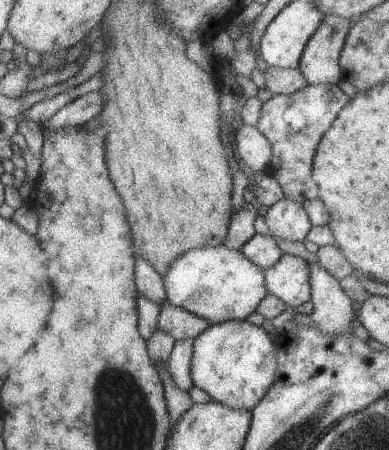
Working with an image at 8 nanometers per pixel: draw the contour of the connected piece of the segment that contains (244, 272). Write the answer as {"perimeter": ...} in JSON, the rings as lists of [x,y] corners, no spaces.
{"perimeter":[[[222,245],[181,253],[171,261],[162,281],[166,302],[205,319],[209,325],[227,320],[245,320],[255,313],[259,301],[267,295],[264,270],[251,263],[241,251]]]}

